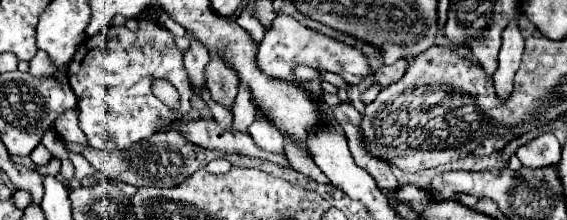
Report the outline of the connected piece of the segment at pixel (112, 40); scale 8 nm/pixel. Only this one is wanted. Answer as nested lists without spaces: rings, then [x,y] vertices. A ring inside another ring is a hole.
[[[149,20],[139,22],[139,32],[132,32],[125,26],[110,27],[93,38],[87,38],[69,62],[67,76],[79,98],[79,128],[85,132],[93,148],[105,152],[129,148],[133,142],[181,120],[191,108],[189,100],[193,92],[183,68],[183,52],[175,46],[169,30]],[[157,78],[171,82],[179,92],[177,110],[165,106],[151,92],[151,84]]]

